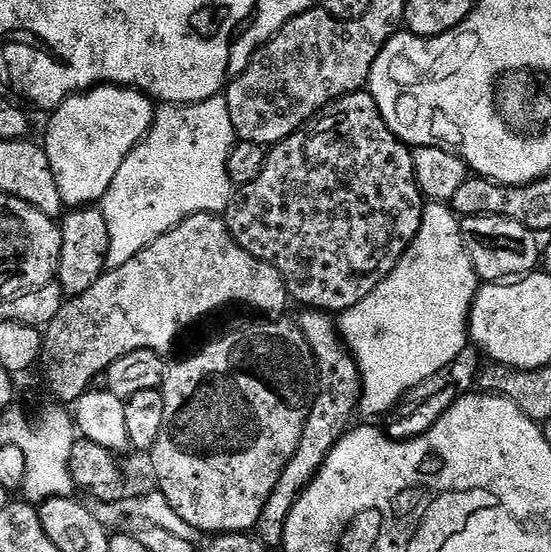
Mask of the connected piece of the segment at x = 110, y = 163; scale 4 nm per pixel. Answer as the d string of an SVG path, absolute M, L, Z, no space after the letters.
M110 84L72 94L59 105L50 115L45 149L64 207L102 203L113 176L117 176L117 168L125 164L125 156L151 131L156 109L156 103L140 90Z

